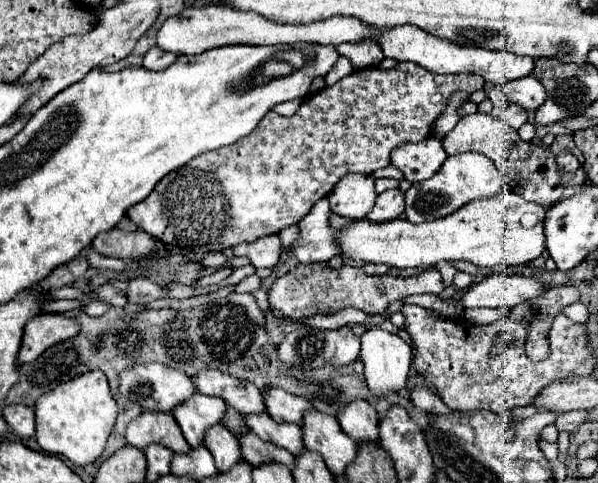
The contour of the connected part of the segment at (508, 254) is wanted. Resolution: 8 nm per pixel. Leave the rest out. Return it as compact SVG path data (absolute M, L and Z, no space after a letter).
M503 191L497 197L475 199L457 213L429 223L415 225L407 219L393 219L387 223L357 221L339 229L339 255L347 255L365 263L387 263L397 269L421 267L423 271L427 271L431 265L437 265L439 261L457 259L471 261L485 269L497 265L527 265L545 251L545 215L547 207L523 201L523 197L511 191Z

